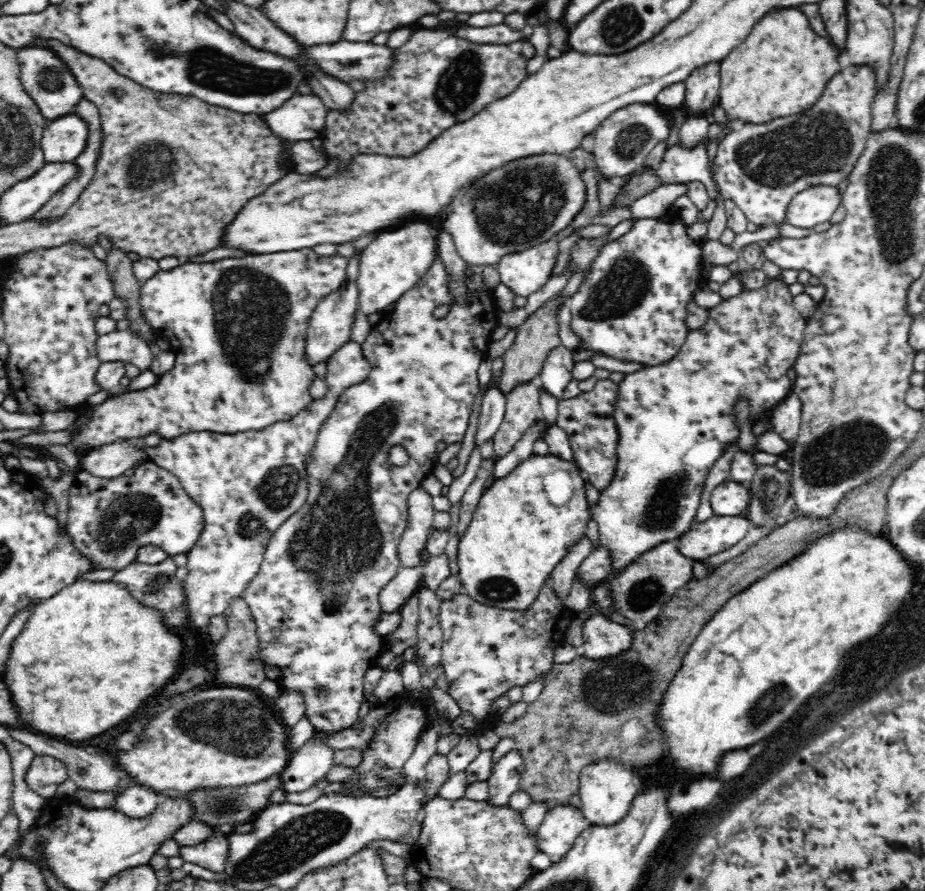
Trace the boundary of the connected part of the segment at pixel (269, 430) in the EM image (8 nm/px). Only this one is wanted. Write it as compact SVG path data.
M350 341L349 343L342 345L342 348L337 350L327 360L327 365L328 376L326 376L325 380L329 386L328 393L324 398L314 399L309 404L307 409L302 410L302 412L298 413L291 421L280 421L262 430L248 430L248 432L238 434L220 434L211 433L210 431L188 433L175 439L162 439L160 445L155 448L145 448L145 451L148 454L148 459L174 474L174 476L182 483L183 489L202 507L202 511L204 511L205 529L202 531L201 537L197 540L197 543L193 546L193 549L187 554L187 568L189 572L185 578L185 581L183 582L183 592L187 598L185 602L185 609L188 611L188 618L191 622L191 626L199 633L202 632L209 635L210 619L213 616L222 615L226 609L230 608L236 601L238 601L240 597L243 596L246 585L248 585L249 582L256 576L256 573L262 564L263 556L270 538L273 537L273 534L278 530L278 528L280 528L280 526L282 526L282 523L286 519L296 514L296 512L301 510L302 506L306 504L306 499L309 493L309 474L307 471L307 462L309 461L309 456L313 453L313 448L315 447L318 433L320 432L324 421L330 416L330 413L333 412L338 397L346 389L349 389L354 385L361 384L362 382L366 382L366 380L370 377L372 368L371 364L364 356L361 345L354 341Z

